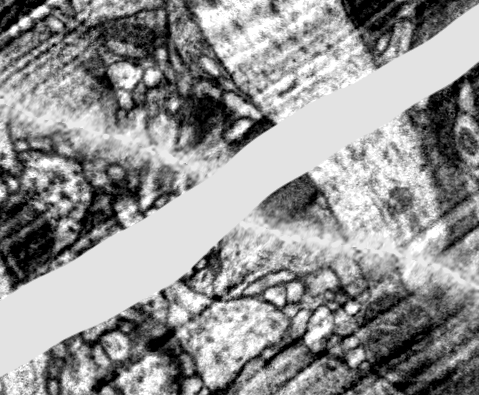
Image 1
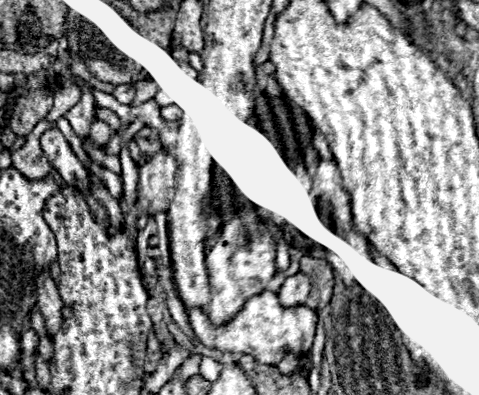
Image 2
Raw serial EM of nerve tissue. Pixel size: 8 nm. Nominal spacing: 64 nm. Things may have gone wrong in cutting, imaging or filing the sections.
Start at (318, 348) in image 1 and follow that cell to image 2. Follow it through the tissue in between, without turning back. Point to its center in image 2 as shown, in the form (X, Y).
(296, 289)

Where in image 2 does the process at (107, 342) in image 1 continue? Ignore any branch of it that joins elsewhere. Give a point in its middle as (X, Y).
(50, 304)

